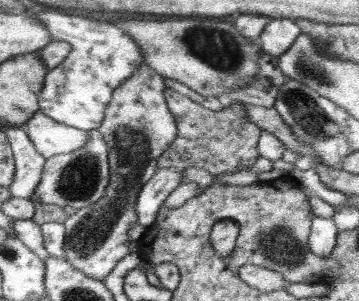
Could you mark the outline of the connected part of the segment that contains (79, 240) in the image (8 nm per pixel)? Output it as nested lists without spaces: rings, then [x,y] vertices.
[[[146,64],[114,89],[97,128],[108,145],[109,183],[98,203],[81,207],[65,220],[65,259],[88,278],[104,280],[116,263],[131,250],[127,233],[136,223],[136,198],[157,169],[158,157],[177,135],[174,115],[167,107],[164,77]]]

